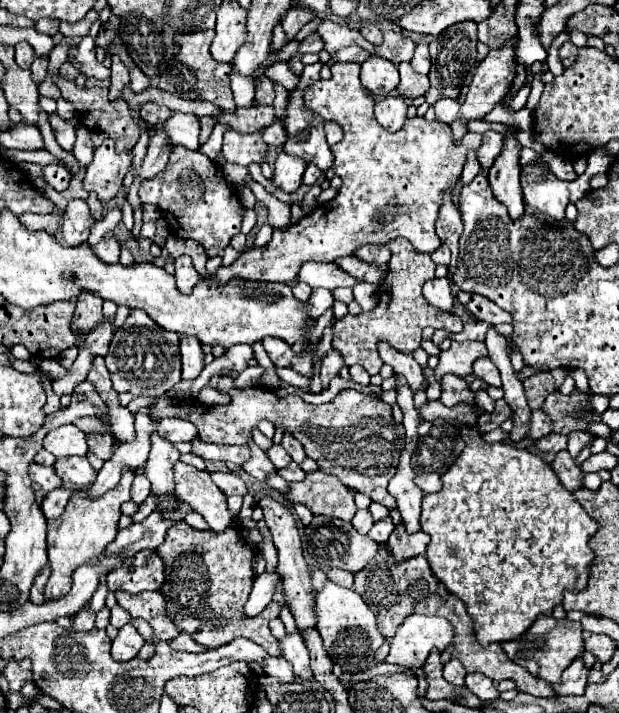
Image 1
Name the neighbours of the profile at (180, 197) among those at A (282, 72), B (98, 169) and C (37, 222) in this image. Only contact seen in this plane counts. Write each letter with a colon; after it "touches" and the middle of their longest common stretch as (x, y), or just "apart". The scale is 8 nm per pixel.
A: apart
B: apart
C: apart

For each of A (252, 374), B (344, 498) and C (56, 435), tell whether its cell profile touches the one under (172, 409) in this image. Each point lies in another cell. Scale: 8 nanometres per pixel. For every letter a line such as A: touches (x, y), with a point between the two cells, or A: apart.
A: touches (238, 387)
B: touches (338, 478)
C: apart

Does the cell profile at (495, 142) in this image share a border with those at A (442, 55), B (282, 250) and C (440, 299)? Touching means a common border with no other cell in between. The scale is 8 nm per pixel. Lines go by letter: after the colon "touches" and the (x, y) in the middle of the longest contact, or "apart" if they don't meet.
A: apart
B: touches (480, 143)
C: apart

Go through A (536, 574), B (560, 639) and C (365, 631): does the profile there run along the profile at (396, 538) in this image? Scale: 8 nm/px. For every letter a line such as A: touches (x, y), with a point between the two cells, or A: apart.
A: touches (429, 538)
B: apart
C: apart

